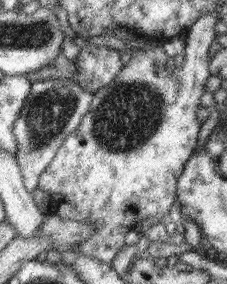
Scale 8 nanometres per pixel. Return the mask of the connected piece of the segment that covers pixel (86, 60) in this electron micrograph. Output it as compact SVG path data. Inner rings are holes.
M89 45L80 49L78 59L74 61L77 75L73 81L92 93L100 87L110 85L124 68L122 57L116 49Z

